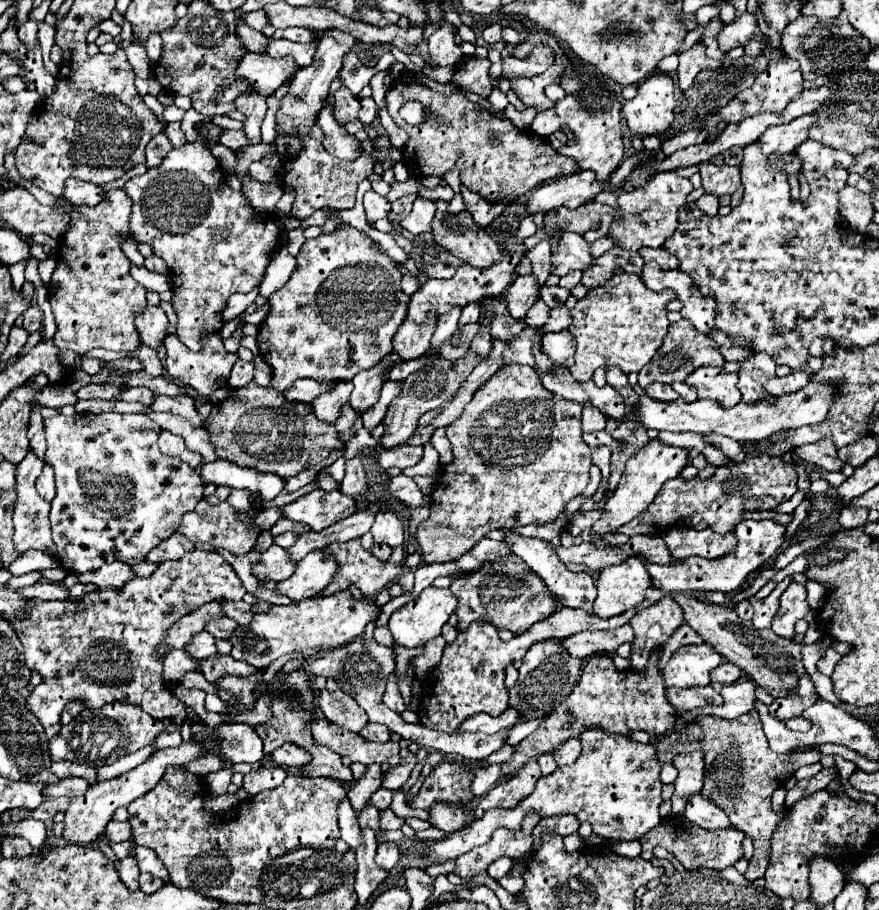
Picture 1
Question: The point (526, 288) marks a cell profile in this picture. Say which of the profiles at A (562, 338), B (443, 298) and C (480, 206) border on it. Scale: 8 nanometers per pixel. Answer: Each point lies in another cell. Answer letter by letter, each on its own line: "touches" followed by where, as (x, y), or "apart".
A: apart
B: touches (508, 286)
C: apart

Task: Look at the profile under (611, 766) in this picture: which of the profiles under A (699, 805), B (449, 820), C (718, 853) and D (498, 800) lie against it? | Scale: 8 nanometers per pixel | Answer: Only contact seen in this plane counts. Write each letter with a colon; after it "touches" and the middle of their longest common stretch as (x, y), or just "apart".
A: apart
B: touches (460, 829)
C: touches (651, 828)
D: touches (513, 806)

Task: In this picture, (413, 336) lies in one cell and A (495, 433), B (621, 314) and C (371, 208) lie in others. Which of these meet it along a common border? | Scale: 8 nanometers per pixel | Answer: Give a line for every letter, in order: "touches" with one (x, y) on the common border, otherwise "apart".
A: apart
B: apart
C: apart

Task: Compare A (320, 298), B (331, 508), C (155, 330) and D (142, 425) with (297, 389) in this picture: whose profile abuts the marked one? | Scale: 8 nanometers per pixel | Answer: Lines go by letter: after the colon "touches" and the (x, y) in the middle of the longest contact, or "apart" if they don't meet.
A: touches (307, 377)
B: apart
C: apart
D: apart

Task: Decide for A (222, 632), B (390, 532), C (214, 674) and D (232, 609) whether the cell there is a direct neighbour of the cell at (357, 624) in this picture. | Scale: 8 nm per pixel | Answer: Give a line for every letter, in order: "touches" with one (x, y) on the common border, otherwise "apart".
A: touches (233, 632)
B: apart
C: touches (244, 662)
D: touches (250, 623)

